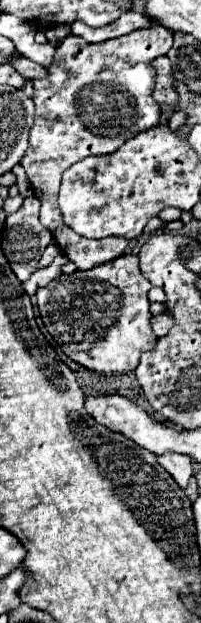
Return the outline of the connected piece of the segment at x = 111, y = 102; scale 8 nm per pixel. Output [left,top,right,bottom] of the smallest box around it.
[22,27,172,269]

